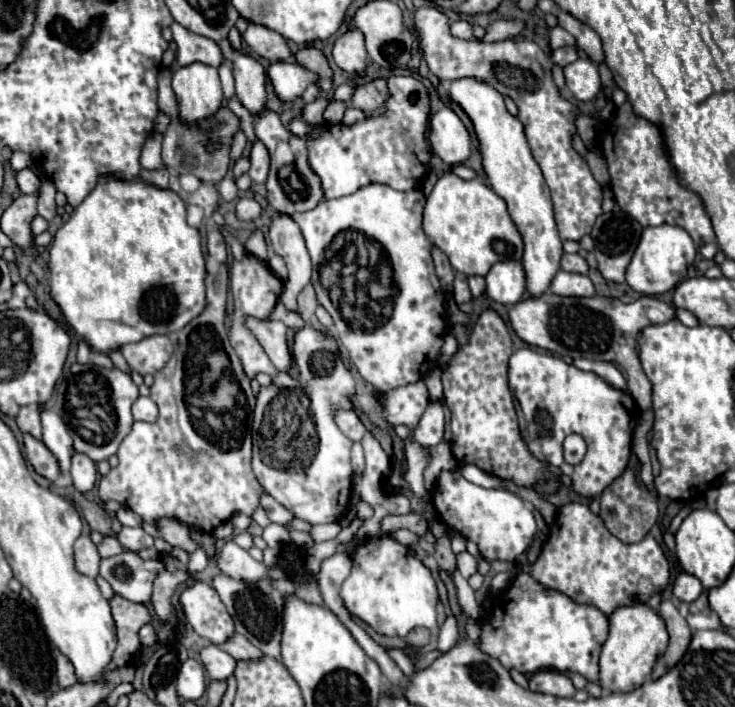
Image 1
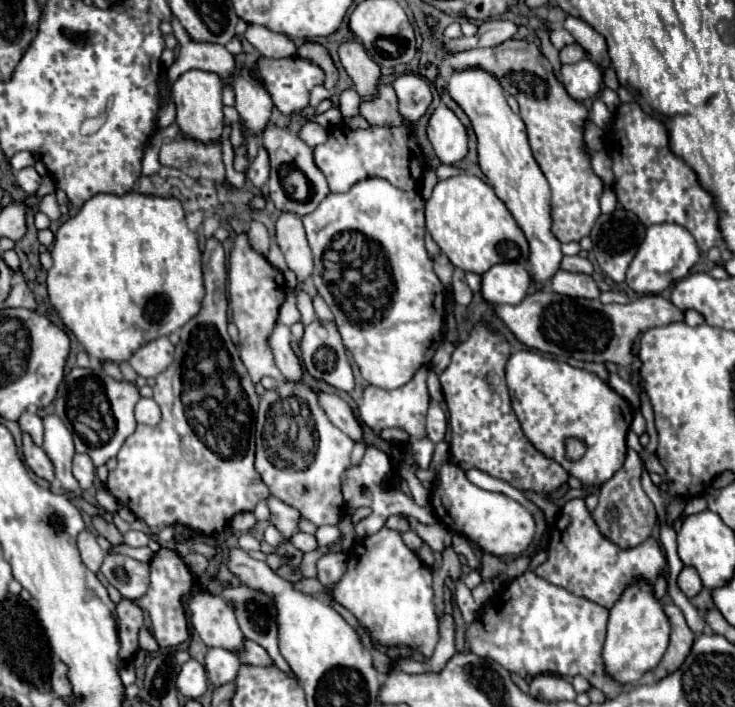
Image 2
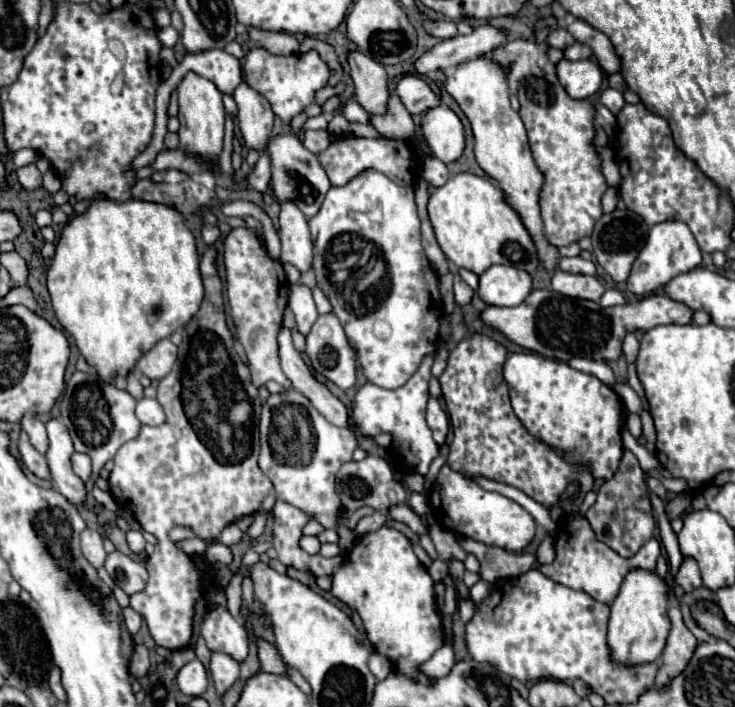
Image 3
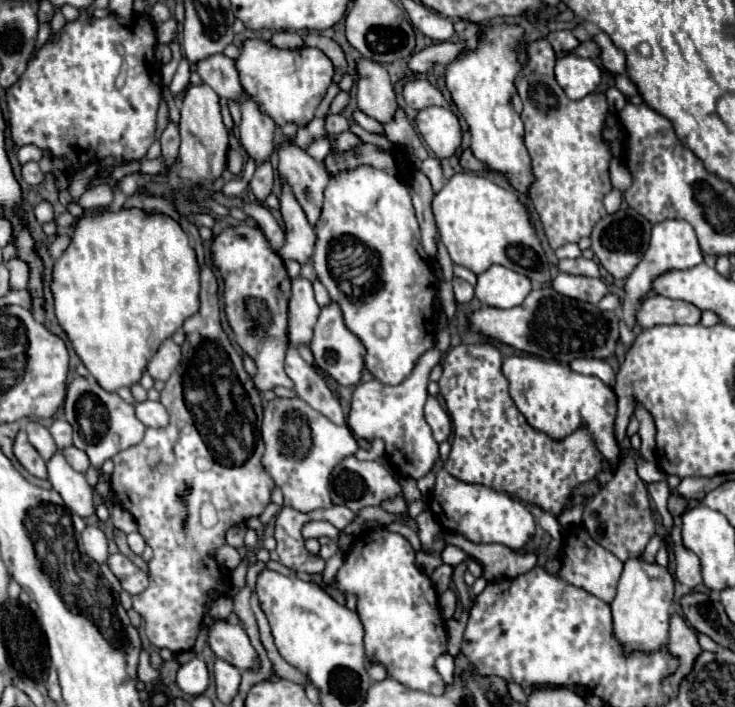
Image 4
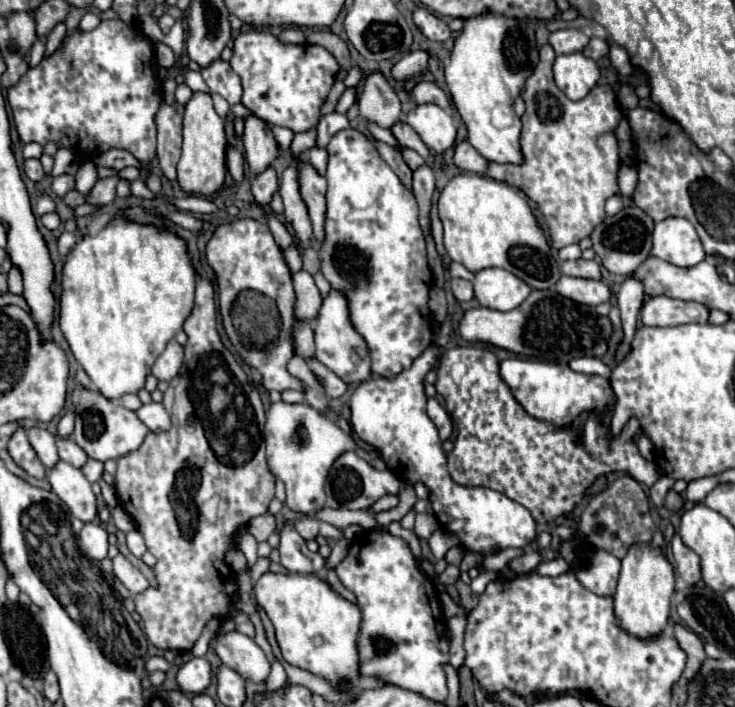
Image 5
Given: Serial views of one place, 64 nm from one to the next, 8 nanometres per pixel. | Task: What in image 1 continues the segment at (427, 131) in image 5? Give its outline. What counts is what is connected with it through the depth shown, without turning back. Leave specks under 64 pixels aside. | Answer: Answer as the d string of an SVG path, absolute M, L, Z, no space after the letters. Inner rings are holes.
M440 108L432 116L430 144L432 144L434 154L448 166L462 164L470 156L468 130L450 108Z

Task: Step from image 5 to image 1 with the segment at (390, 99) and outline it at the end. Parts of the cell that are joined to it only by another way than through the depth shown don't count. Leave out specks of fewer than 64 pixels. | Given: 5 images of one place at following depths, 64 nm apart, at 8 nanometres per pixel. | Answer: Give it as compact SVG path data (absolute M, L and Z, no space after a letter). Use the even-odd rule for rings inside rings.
M358 30L346 32L342 38L334 42L332 48L336 64L346 70L348 74L356 76L366 76L370 66L368 66L368 54L364 48L364 36Z

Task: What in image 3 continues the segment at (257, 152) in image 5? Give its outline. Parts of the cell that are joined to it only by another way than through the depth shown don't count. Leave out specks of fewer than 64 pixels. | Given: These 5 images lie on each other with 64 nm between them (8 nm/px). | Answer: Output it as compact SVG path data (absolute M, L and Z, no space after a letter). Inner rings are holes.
M246 82L236 88L234 100L238 104L238 124L244 146L258 152L266 150L274 126L274 112L268 100L256 90L252 90Z

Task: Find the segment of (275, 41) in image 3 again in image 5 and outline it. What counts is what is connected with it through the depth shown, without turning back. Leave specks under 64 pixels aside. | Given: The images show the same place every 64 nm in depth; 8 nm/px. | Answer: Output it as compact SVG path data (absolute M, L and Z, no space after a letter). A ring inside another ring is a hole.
M286 28L280 32L280 40L282 42L292 42L292 44L304 44L306 36L300 28Z

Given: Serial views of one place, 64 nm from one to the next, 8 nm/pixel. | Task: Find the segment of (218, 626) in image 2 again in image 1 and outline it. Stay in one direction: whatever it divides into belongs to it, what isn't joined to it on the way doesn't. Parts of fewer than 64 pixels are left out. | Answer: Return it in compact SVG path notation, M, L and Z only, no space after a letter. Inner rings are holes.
M196 580L182 592L180 604L186 622L208 642L224 644L234 636L232 616L212 586Z

